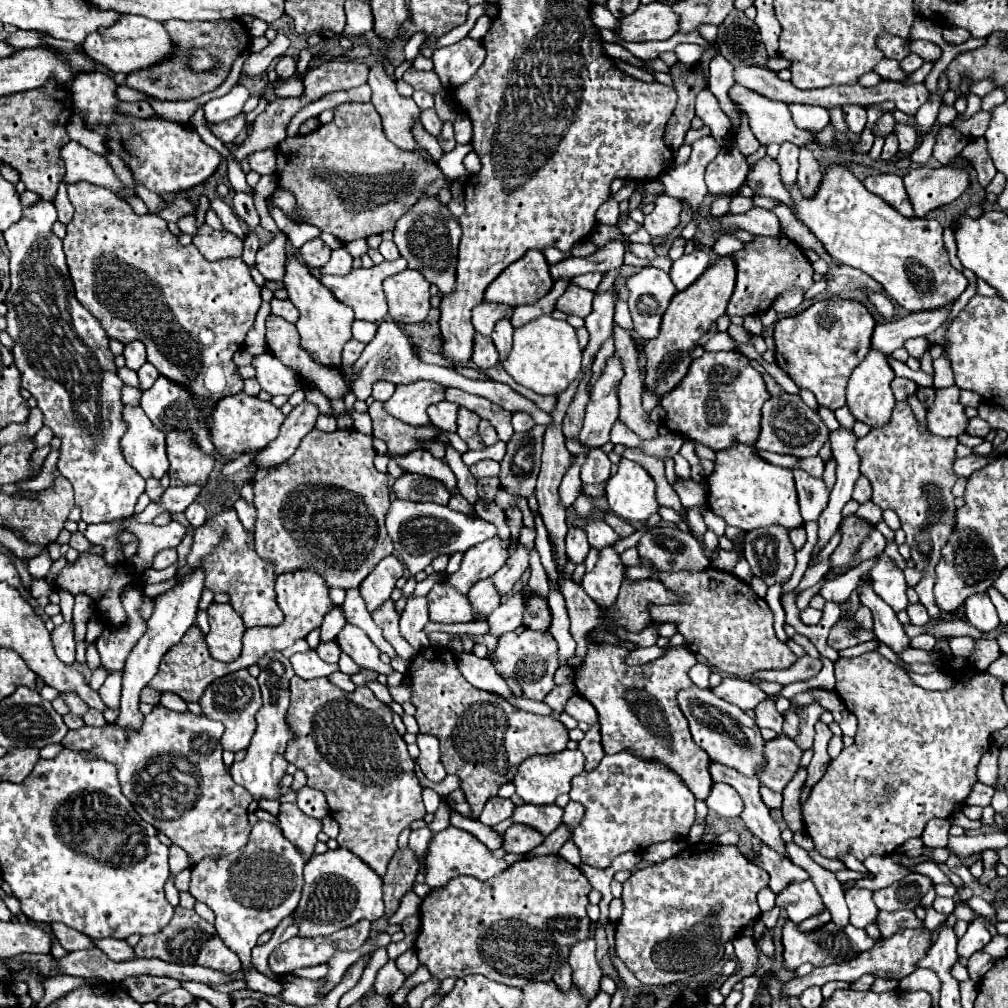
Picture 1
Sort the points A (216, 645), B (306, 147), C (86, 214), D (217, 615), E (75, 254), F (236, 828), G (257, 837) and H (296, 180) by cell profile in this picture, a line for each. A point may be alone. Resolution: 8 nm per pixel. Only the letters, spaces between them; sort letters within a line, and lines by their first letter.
A D
B H
C E
F
G

